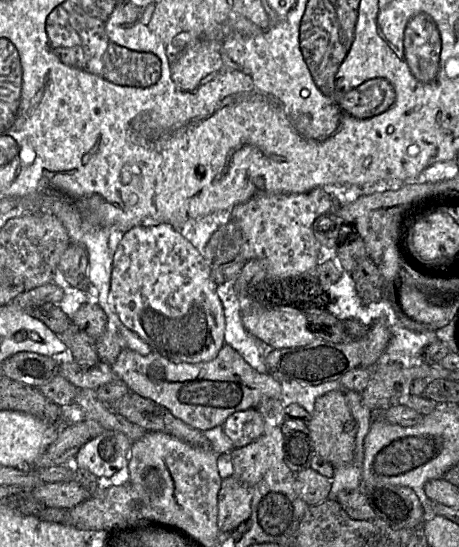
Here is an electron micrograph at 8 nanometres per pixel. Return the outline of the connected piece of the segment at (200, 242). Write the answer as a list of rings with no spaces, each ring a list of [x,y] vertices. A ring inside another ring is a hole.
[[[231,210],[218,211],[203,217],[191,219],[176,231],[189,241],[203,256],[207,242],[222,225],[231,221]]]

